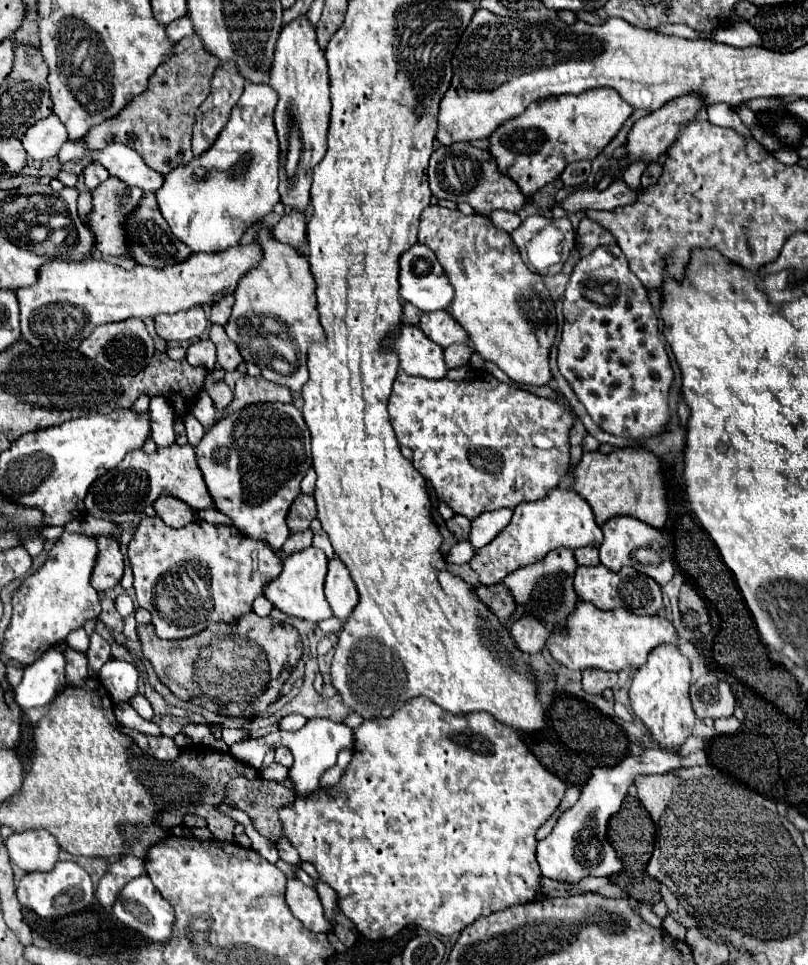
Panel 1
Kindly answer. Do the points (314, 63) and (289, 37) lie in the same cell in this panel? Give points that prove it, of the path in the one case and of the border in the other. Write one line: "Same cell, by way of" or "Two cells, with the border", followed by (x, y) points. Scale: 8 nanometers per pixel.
Same cell, by way of (313, 55), (297, 60)

